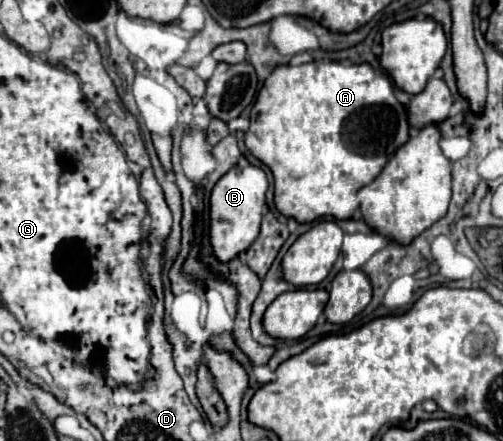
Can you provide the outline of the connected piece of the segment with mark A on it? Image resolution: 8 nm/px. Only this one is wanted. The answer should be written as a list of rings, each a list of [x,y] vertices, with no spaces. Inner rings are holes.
[[[307,62],[301,66],[277,66],[265,80],[251,108],[251,128],[245,146],[273,172],[275,208],[301,224],[323,216],[351,218],[359,208],[357,192],[369,184],[389,158],[409,140],[407,112],[393,94],[389,78],[377,76],[369,64]]]

